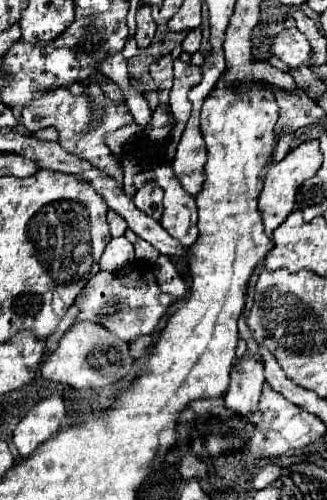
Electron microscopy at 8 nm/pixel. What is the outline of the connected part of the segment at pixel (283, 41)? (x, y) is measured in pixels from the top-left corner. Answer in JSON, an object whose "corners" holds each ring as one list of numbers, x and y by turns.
{"corners":[[291,27,277,33,277,39,271,43,271,53,287,63,287,67,299,67,309,61,311,47,305,35,297,27]]}

